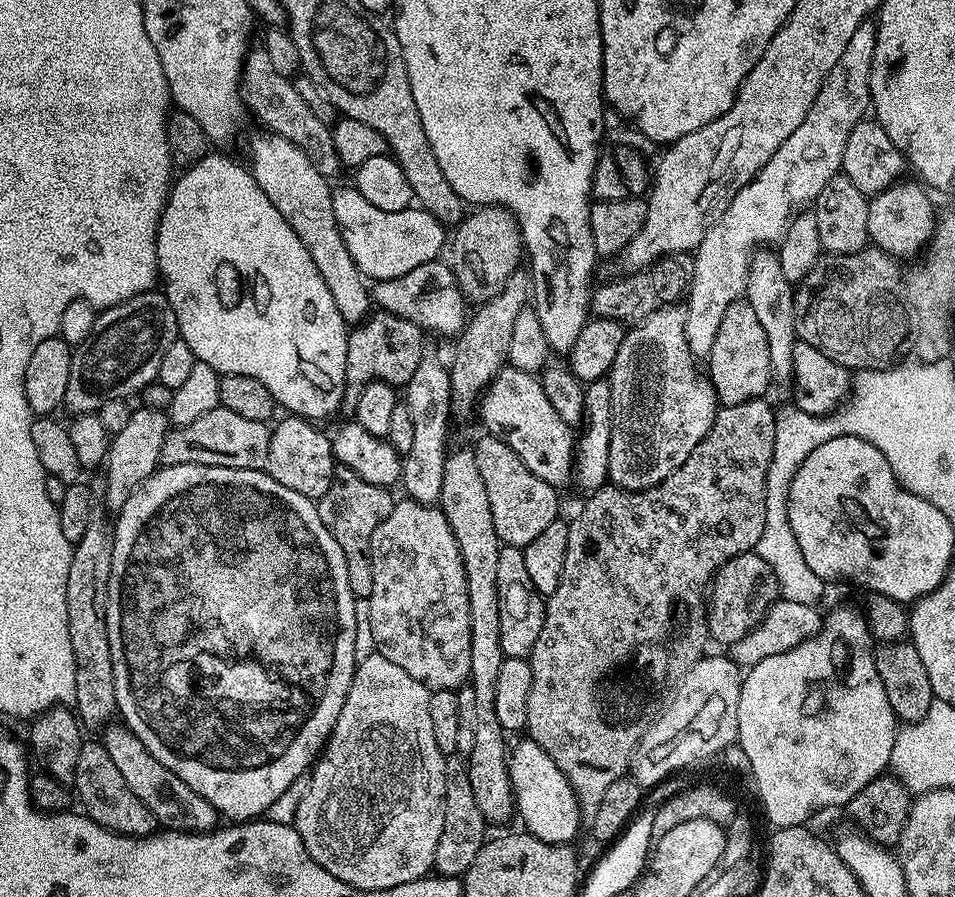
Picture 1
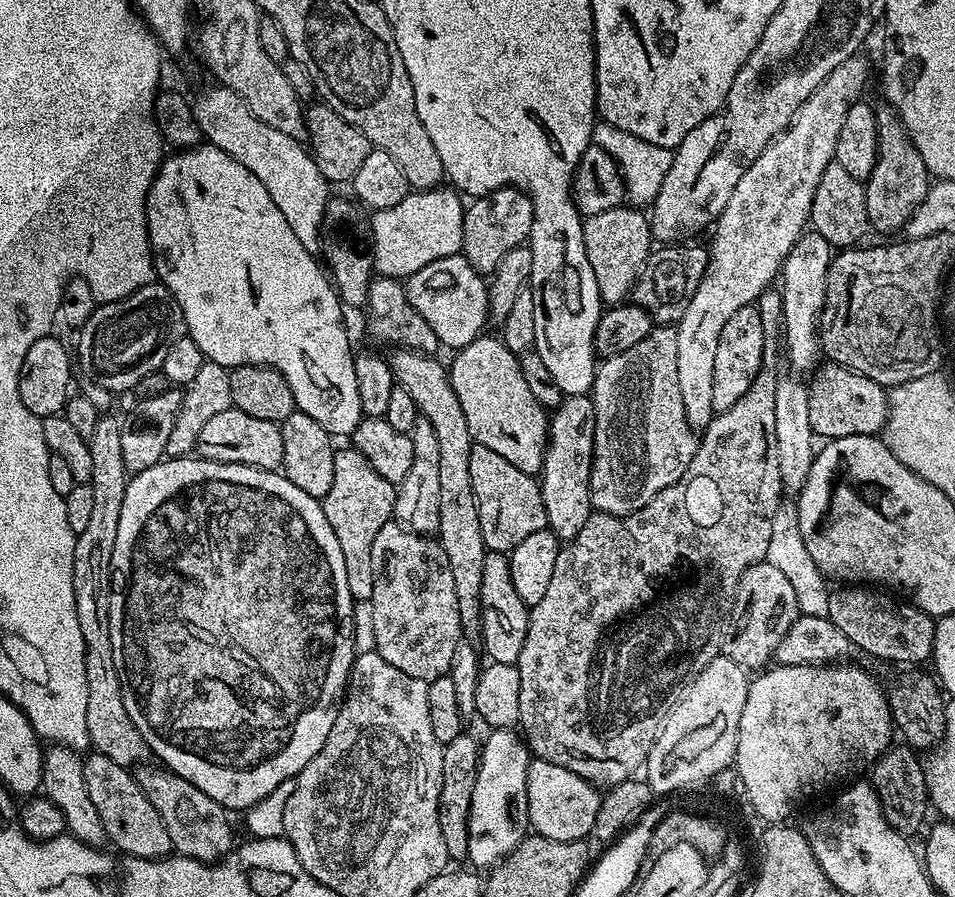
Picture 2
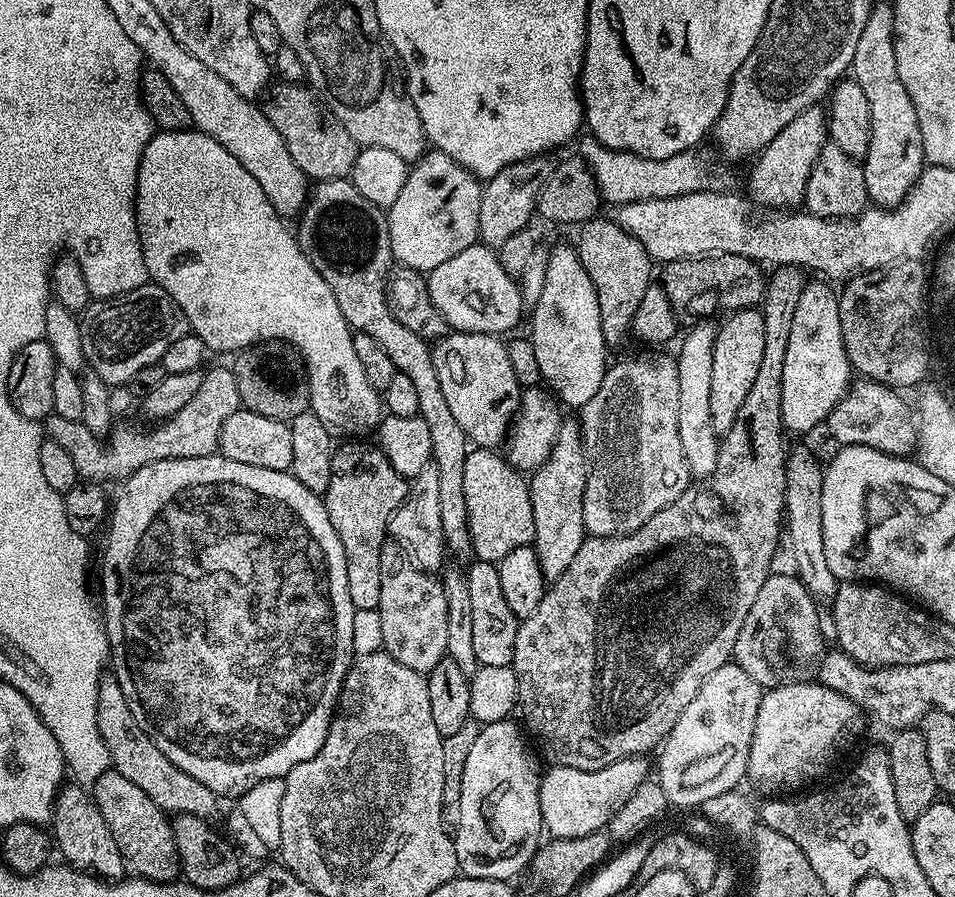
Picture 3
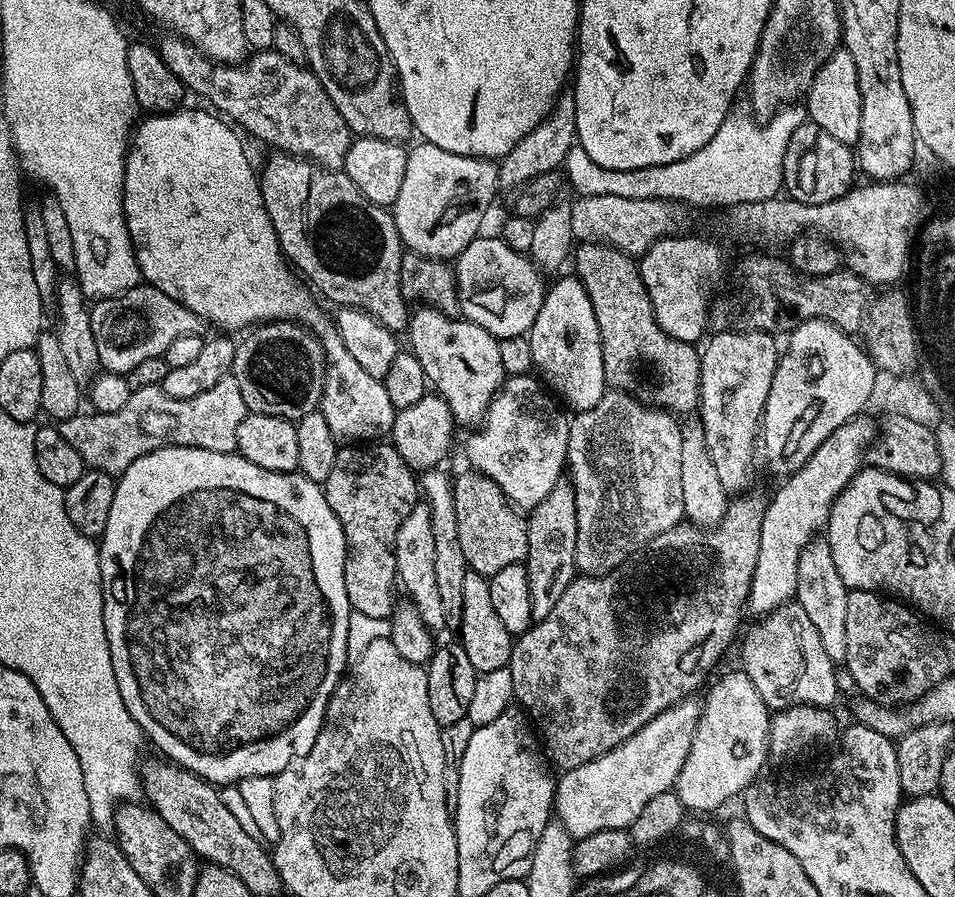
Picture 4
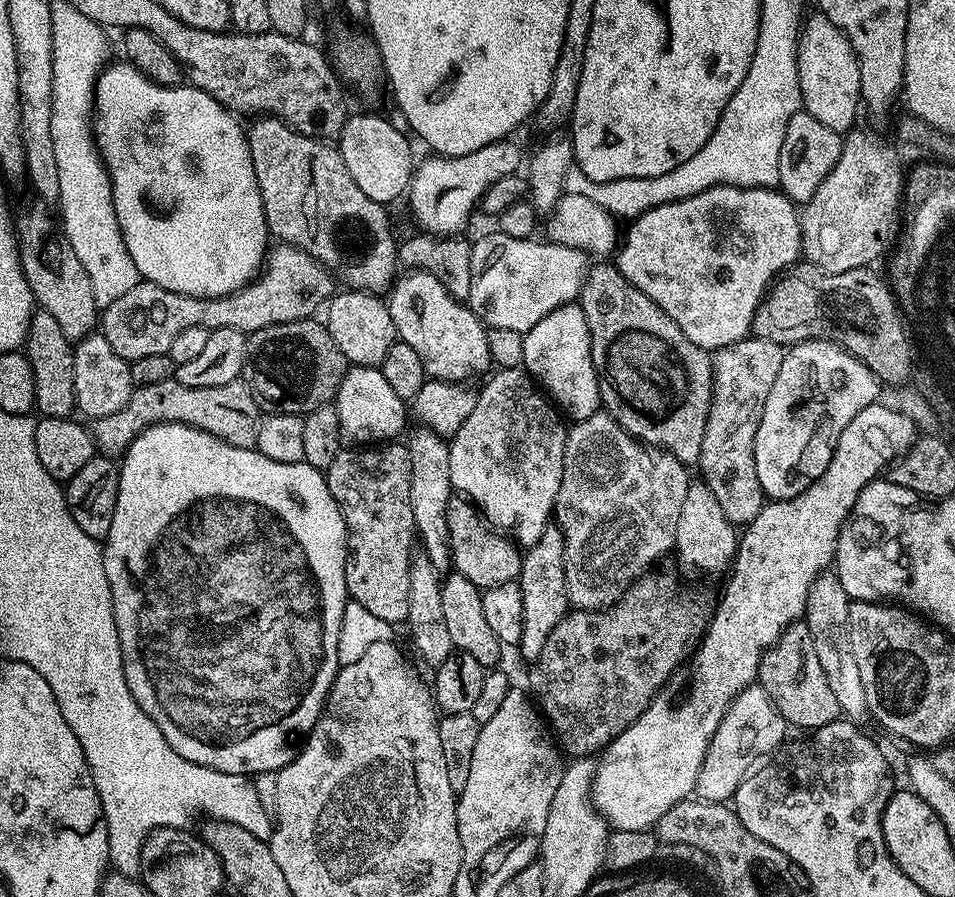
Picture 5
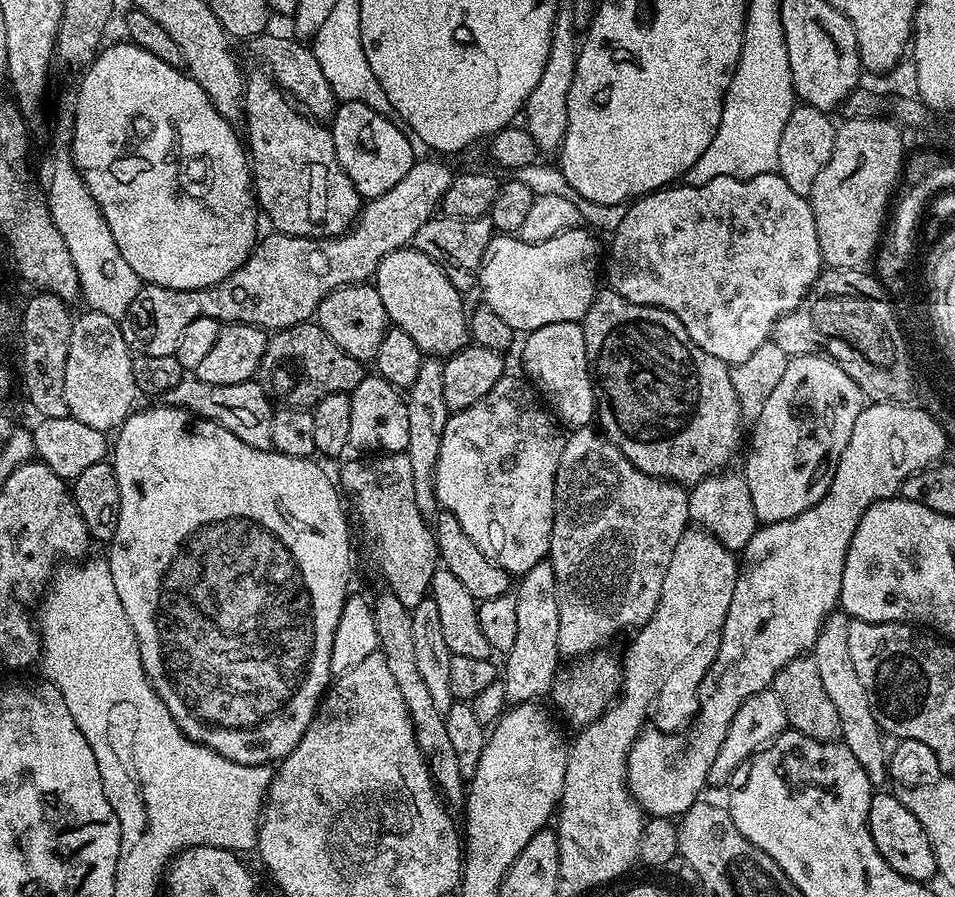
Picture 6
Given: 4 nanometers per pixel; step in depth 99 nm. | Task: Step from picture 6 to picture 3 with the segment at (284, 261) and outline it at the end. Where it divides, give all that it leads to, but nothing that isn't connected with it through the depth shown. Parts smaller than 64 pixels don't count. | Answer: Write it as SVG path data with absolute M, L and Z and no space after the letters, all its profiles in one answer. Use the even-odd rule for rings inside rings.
M155 286L89 303L80 325L87 367L109 386L127 385L142 366L159 364L162 354L166 354L166 346L189 331L188 319L178 302L166 290Z

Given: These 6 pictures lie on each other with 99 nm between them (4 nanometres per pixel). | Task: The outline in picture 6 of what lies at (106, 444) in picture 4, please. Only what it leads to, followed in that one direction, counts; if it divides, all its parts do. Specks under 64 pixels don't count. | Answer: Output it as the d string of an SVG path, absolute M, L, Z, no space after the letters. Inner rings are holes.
M186 378L182 382L178 382L178 386L174 386L174 390L165 392L162 400L165 405L185 408L194 416L218 422L218 426L226 426L226 430L230 430L230 434L234 434L234 438L242 438L242 442L246 442L246 446L254 446L254 450L272 448L270 426L272 425L274 404L263 383L257 382L255 379L234 382L234 386L214 386L210 382Z

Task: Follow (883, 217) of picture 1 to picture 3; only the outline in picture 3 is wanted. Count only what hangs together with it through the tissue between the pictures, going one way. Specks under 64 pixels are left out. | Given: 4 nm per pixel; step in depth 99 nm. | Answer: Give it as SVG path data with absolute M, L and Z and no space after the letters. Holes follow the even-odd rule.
M873 3L866 30L862 30L862 38L858 38L858 47L854 49L850 69L851 79L862 86L862 94L866 94L866 102L870 102L870 150L866 150L862 163L868 199L882 208L899 206L926 167L924 135L918 130L916 104L910 102L908 88L902 86L900 64L894 62L892 9L891 3Z

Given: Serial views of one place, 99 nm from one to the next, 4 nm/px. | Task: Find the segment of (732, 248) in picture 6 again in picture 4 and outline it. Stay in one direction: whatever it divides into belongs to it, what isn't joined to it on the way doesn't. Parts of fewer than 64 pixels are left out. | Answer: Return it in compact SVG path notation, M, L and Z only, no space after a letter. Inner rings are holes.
M669 234L661 240L655 240L648 247L648 251L639 257L640 277L644 285L648 287L654 318L658 322L658 326L662 326L662 330L670 338L695 345L696 340L705 339L704 331L707 333L710 328L712 284L716 284L720 280L720 271L724 268L724 252L714 241L707 240L704 236L676 235Z

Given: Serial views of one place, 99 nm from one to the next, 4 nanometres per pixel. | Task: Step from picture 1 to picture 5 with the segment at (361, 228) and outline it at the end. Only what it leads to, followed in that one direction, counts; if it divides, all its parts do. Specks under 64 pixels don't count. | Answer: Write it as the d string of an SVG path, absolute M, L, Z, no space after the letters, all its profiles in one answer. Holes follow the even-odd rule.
M505 138L503 140L495 140L486 146L482 146L482 150L474 150L465 156L442 156L439 154L429 155L429 160L424 160L415 165L412 173L412 182L408 186L406 193L406 201L412 207L412 216L421 224L425 233L433 236L454 236L463 233L463 228L467 226L468 219L472 216L472 211L477 211L481 197L484 192L494 186L494 182L498 182L498 178L506 178L513 175L517 171L516 168L521 167L522 156L520 160L520 148L515 144L515 139Z

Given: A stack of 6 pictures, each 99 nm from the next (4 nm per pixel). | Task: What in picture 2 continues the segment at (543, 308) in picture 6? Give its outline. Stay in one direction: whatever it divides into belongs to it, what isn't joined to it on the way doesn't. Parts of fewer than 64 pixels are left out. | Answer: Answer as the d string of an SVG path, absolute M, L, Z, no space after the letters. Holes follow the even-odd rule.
M462 254L438 258L438 262L422 266L422 270L407 277L404 289L410 306L414 306L414 310L426 318L430 330L434 330L445 349L465 348L485 331L484 323L489 323L488 284Z

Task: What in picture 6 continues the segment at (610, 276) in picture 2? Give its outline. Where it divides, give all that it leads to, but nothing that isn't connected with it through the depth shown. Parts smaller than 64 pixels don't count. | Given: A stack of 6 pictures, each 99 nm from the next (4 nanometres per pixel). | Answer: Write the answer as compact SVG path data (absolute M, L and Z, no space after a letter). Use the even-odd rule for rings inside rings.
M611 290L597 291L590 310L586 310L582 327L586 338L588 366L594 373L594 384L598 389L596 416L598 424L600 420L599 427L602 429L603 435L608 437L608 441L614 446L618 446L618 450L622 450L622 454L639 472L645 472L647 476L656 476L660 480L671 480L672 483L681 486L691 486L699 483L700 480L705 480L708 476L715 476L717 472L725 471L729 467L728 459L735 454L736 447L740 444L740 424L742 425L738 394L734 394L734 382L729 365L714 358L714 354L706 354L706 350L698 347L690 338L690 334L686 334L686 326L682 326L682 322L678 322L678 318L674 318L674 314L654 306L635 304L622 298L622 294Z

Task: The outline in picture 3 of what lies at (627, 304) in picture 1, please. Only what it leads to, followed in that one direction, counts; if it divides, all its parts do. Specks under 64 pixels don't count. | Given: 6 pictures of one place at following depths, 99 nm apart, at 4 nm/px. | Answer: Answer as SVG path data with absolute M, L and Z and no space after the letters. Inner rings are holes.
M714 254L712 256L685 256L683 260L669 260L659 269L658 283L668 295L670 306L678 318L689 312L692 318L712 318L715 312L724 314L739 312L742 308L757 307L763 301L766 276L761 265L755 260L738 254Z

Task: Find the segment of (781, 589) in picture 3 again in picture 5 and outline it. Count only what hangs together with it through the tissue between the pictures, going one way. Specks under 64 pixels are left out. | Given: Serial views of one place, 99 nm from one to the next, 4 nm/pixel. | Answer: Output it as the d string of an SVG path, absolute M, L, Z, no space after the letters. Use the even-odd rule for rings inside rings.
M803 622L789 624L788 629L770 647L765 648L758 683L791 727L793 724L803 730L815 730L834 722L841 715L838 698L834 698L830 682L826 682L826 674L822 674L810 630Z

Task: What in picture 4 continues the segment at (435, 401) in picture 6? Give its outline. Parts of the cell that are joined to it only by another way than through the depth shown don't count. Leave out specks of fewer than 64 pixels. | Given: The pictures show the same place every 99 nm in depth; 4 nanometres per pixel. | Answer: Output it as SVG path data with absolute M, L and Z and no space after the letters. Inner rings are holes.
M432 469L421 473L418 478L418 488L423 496L424 503L428 509L431 510L431 526L433 527L434 535L434 576L435 586L438 589L438 595L441 596L442 614L444 625L447 629L459 629L462 618L462 605L463 605L463 579L469 575L470 569L466 558L463 557L462 546L459 545L458 539L458 520L455 517L454 509L454 496L451 475L449 476L444 472L445 469Z

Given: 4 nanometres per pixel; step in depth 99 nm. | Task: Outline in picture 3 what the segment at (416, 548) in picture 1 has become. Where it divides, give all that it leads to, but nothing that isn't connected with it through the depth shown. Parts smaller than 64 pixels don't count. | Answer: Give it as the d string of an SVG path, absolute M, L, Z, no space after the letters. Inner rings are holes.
M394 542L385 543L382 550L382 591L376 611L382 618L383 651L388 652L394 662L427 674L448 656L447 598L443 579L416 567Z

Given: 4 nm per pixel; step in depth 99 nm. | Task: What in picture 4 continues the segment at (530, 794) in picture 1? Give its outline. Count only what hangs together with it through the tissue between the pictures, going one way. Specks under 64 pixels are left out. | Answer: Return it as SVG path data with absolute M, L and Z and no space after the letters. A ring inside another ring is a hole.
M685 698L662 710L638 734L626 738L614 750L577 768L569 768L556 780L555 819L573 836L589 836L598 830L631 829L634 818L650 798L675 787L682 763L694 740L700 721L701 701Z

